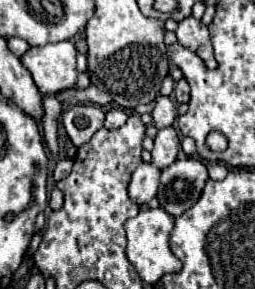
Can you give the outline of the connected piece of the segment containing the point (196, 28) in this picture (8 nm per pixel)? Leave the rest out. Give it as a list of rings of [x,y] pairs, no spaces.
[[[186,17],[184,21],[178,23],[176,37],[178,37],[178,43],[196,51],[210,69],[216,67],[216,61],[212,61],[212,45],[208,37],[208,27],[202,21],[194,17]]]

